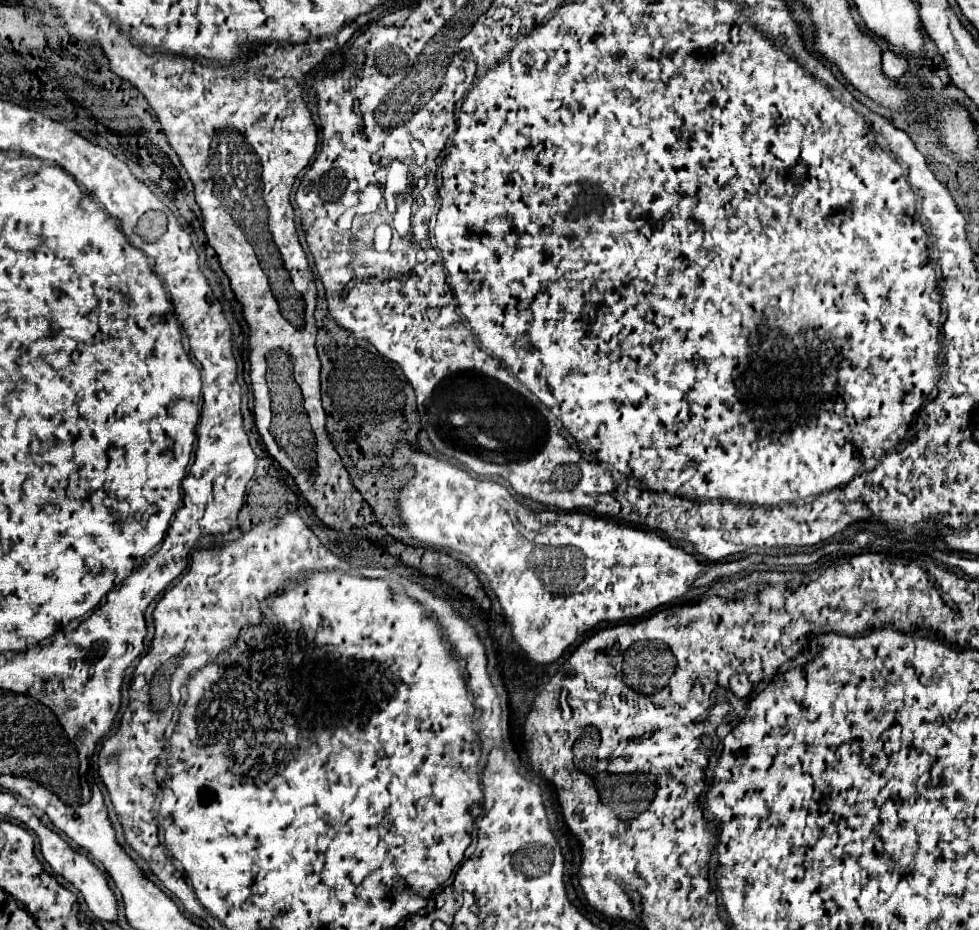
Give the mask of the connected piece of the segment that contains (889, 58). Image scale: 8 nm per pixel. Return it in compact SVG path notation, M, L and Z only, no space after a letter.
M886 51L884 59L882 59L882 69L890 79L898 79L908 69L908 61L904 55L898 55L894 51Z

